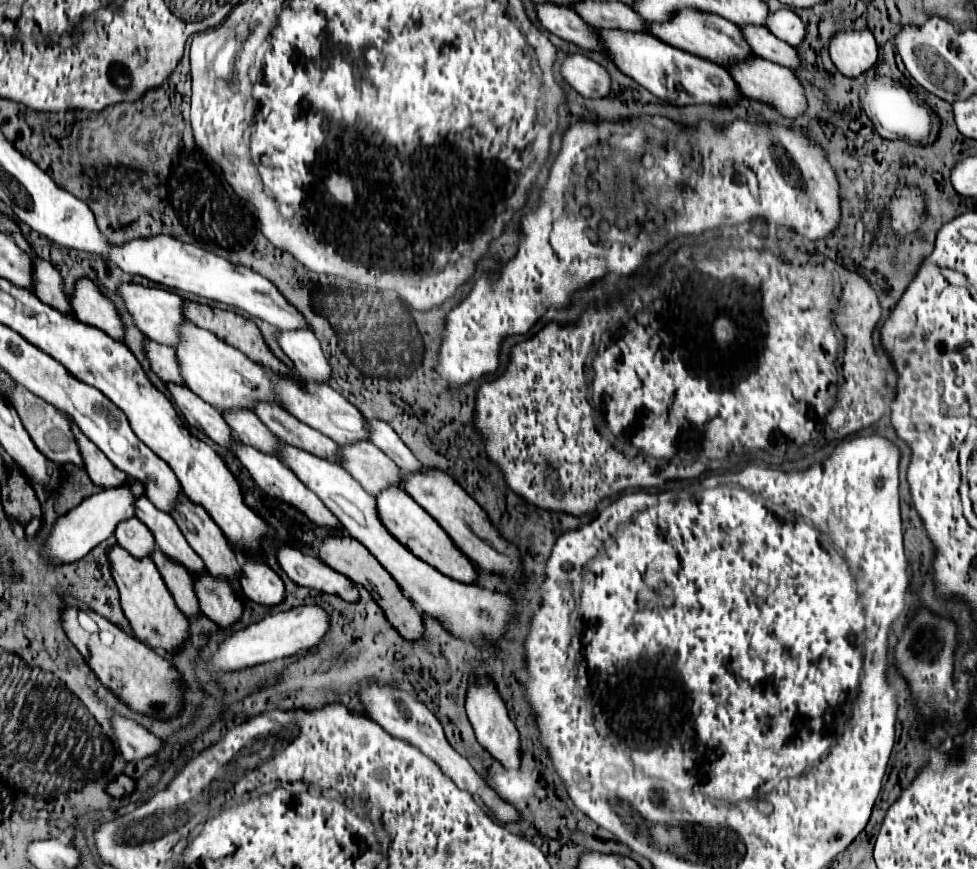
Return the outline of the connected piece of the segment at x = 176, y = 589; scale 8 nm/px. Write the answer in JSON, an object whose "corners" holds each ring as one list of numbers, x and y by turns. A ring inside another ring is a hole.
{"corners":[[159,549,151,555,151,559,155,561,169,593,175,599,175,605,181,609,181,613,189,619,197,617,201,613,199,605,197,605,197,595,193,593,193,579,189,577,187,569,181,567,179,563,167,559]]}

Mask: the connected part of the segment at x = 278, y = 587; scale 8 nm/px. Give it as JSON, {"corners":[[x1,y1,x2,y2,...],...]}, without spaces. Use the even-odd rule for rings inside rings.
{"corners":[[241,557,241,569,241,587,251,601,265,607,275,607,285,601,285,585,267,563,253,557]]}

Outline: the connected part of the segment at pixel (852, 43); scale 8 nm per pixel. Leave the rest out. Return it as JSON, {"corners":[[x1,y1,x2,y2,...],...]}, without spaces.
{"corners":[[869,29,837,33,831,39,829,53,835,67,845,77,859,77,867,73,879,59,879,47]]}

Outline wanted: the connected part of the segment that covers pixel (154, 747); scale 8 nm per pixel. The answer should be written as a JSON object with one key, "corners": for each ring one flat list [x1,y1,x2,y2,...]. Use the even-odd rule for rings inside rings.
{"corners":[[113,717,113,729,121,747,121,753,127,761,139,761,161,753,163,743,151,735,145,727,127,721,123,717]]}

